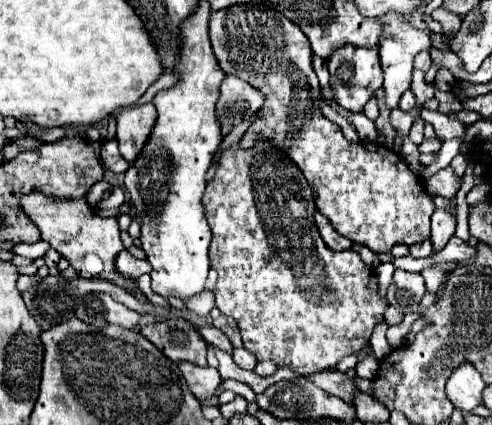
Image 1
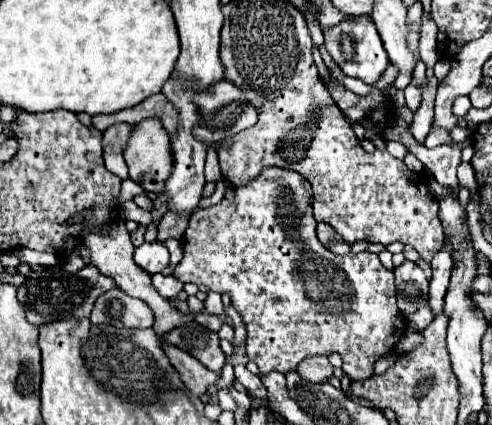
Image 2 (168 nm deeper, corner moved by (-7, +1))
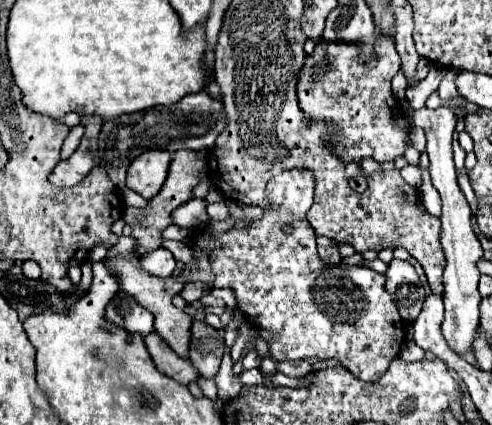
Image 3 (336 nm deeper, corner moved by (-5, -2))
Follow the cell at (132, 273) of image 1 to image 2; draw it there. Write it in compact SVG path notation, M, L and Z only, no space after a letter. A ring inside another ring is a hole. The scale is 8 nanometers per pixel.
M145 242L135 250L135 262L149 274L157 274L169 266L169 250L163 246L163 242Z

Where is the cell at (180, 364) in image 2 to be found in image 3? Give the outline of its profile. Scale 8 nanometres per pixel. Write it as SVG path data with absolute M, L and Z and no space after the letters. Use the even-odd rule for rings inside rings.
M157 333L147 335L145 337L145 345L147 345L147 349L149 349L151 357L153 357L155 367L161 373L165 373L167 377L175 379L181 385L189 385L191 381L199 379L197 367L193 367L189 359L177 355L169 345L165 345L163 339Z

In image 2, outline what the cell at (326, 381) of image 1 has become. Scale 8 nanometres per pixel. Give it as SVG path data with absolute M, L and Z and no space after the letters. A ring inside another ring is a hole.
M313 356L297 366L297 374L309 382L323 382L323 378L333 376L333 366L329 364L327 356Z

